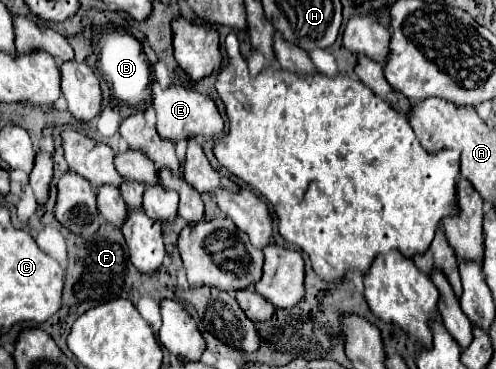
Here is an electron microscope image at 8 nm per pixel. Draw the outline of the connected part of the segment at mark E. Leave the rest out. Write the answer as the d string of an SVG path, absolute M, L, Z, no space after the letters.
M153 83L153 107L157 113L157 131L167 141L189 141L191 137L219 137L223 135L223 119L209 97L199 95L197 91L181 85L171 85L169 89L161 89L159 83Z

